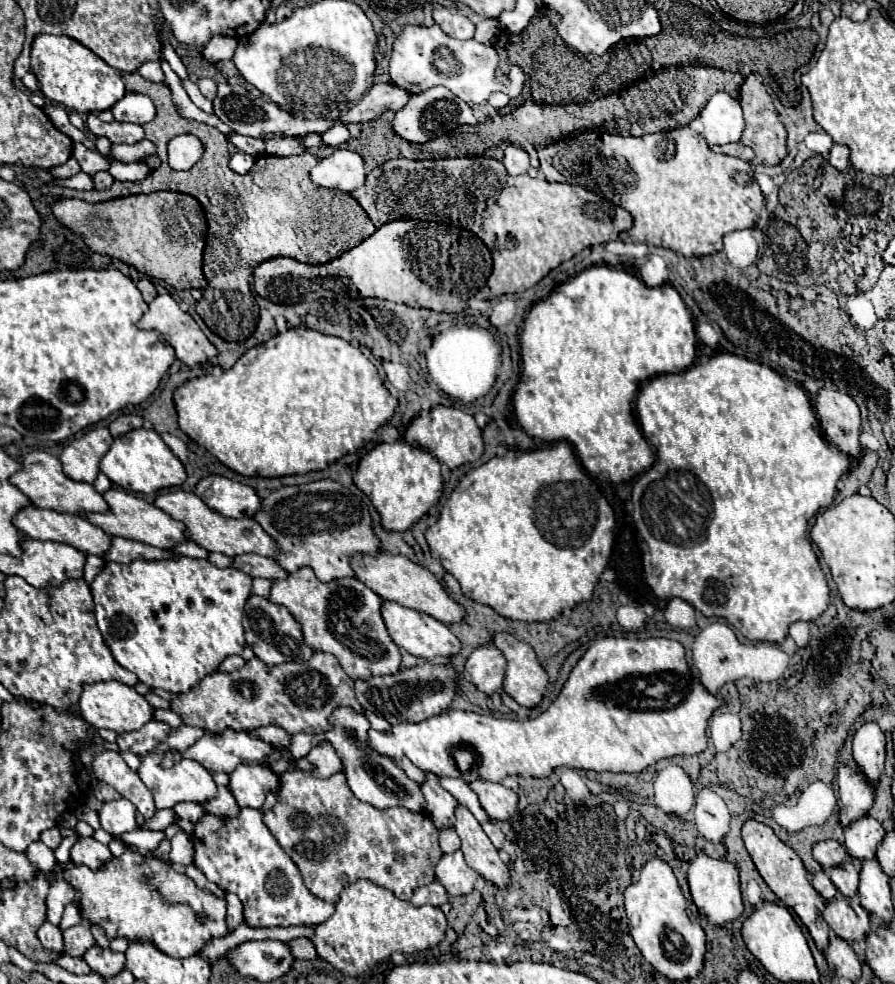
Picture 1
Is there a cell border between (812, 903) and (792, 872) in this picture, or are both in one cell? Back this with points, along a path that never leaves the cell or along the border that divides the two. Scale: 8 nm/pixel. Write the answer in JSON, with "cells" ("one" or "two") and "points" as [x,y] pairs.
{"cells":"one","points":[[803,888]]}

